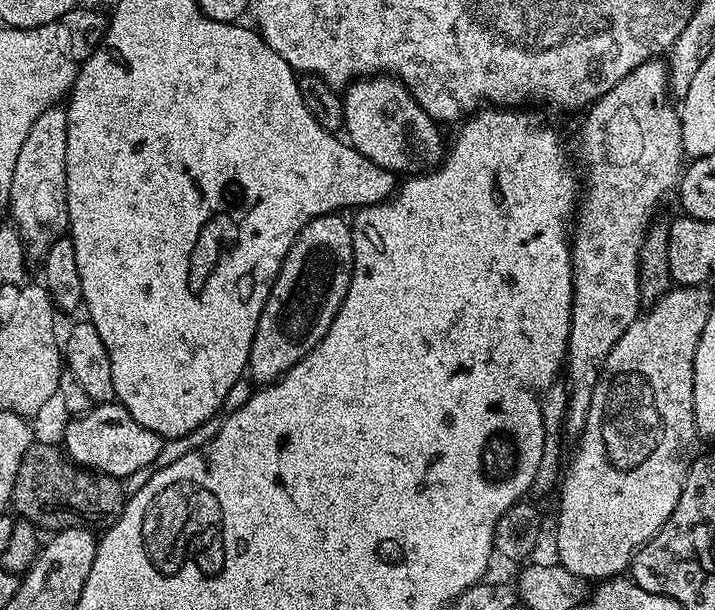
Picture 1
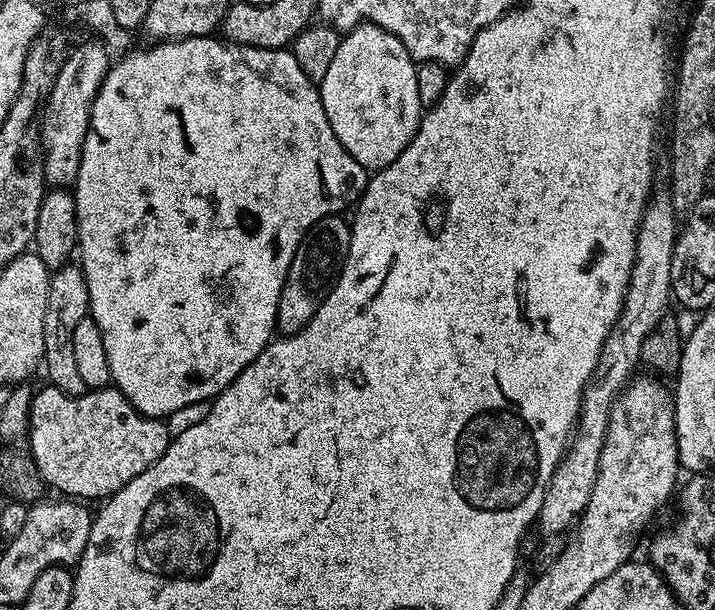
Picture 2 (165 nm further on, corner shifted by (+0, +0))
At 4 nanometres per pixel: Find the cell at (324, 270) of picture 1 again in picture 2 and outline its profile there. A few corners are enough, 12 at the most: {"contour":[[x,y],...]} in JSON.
{"contour":[[337,214],[304,236],[278,298],[276,332],[292,336],[318,310],[348,256]]}

